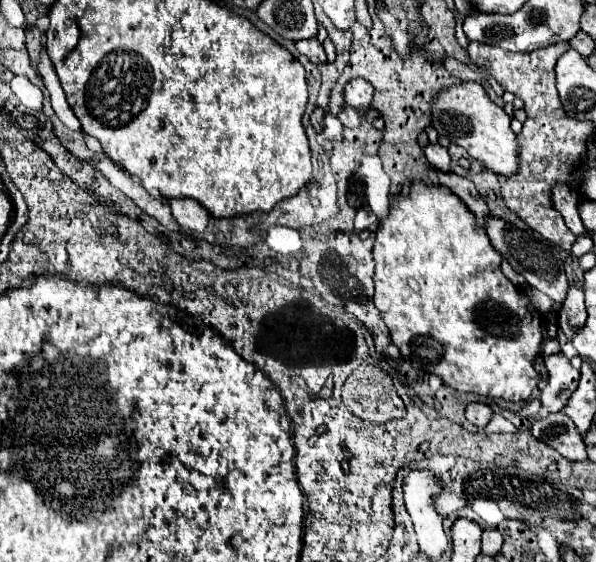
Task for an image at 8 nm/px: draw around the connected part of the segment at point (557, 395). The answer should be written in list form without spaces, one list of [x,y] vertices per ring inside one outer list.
[[[554,354],[546,358],[546,370],[550,378],[540,394],[540,400],[542,406],[548,406],[550,412],[560,412],[574,388],[578,386],[580,372],[570,364],[570,360],[564,354]]]

